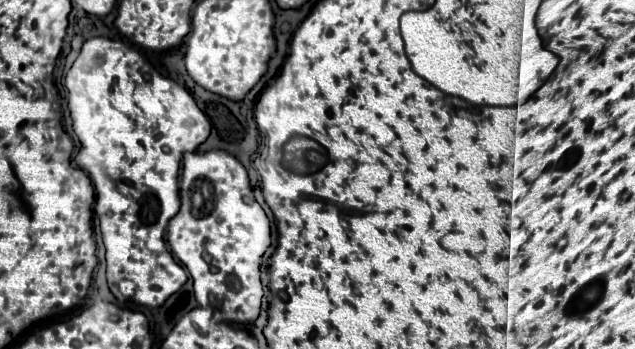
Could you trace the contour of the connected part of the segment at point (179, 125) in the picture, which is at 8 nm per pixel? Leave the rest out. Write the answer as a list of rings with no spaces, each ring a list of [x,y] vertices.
[[[104,36],[88,38],[72,68],[68,70],[64,86],[68,88],[68,106],[74,132],[82,144],[76,164],[90,176],[96,188],[94,212],[100,218],[100,230],[106,246],[108,286],[112,294],[124,302],[118,282],[132,280],[136,284],[132,300],[142,306],[158,308],[188,280],[186,268],[178,264],[168,250],[164,232],[168,220],[180,210],[178,170],[182,154],[194,152],[208,138],[210,122],[198,108],[196,100],[180,84],[162,76],[132,44],[122,40]]]

